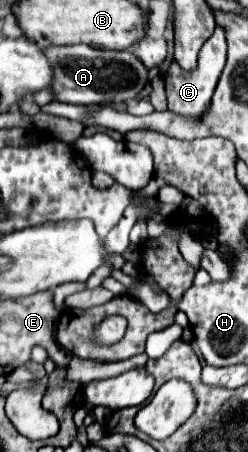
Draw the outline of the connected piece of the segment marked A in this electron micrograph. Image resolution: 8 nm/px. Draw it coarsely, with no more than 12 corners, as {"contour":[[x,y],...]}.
{"contour":[[48,46],[50,92],[68,104],[140,92],[148,70],[126,50]]}

